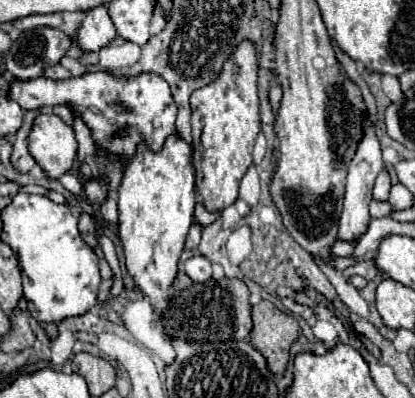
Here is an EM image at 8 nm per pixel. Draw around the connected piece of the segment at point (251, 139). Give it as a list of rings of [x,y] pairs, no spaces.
[[[243,40],[241,44],[237,44],[233,48],[229,60],[225,60],[225,64],[219,72],[219,78],[191,94],[191,110],[193,110],[191,126],[193,126],[193,150],[195,150],[193,166],[197,172],[195,188],[201,194],[207,210],[221,212],[223,208],[231,206],[239,194],[239,182],[241,182],[243,174],[253,164],[253,144],[255,144],[255,138],[261,128],[259,96],[257,96],[257,70],[259,70],[259,62],[257,62],[255,46],[251,40]]]

